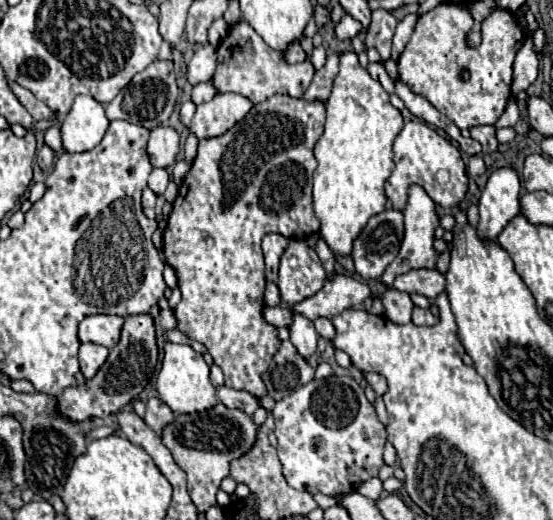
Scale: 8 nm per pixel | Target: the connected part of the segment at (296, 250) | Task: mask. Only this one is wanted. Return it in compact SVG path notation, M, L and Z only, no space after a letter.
M289 240L281 256L279 280L281 300L285 304L297 304L323 288L327 274L319 262L319 256L303 240Z

